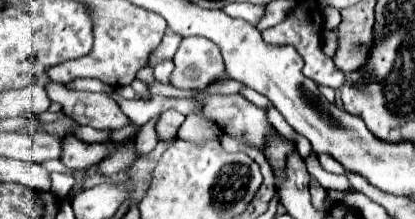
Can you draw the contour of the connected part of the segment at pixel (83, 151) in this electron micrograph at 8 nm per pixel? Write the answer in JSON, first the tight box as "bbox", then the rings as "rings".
{"bbox":[60,135,110,169],"rings":[[[74,135],[62,139],[60,161],[68,169],[89,169],[110,153],[110,143],[84,143]]]}

